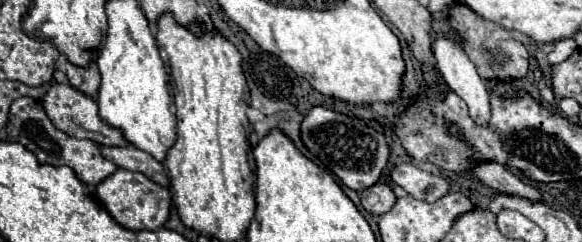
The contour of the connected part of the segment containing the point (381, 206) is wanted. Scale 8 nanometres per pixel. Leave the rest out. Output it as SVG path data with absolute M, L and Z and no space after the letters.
M381 182L363 190L361 194L361 204L371 214L385 214L395 206L395 202L397 202L397 196L393 194L393 190Z

